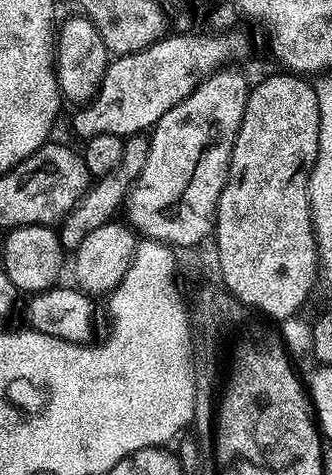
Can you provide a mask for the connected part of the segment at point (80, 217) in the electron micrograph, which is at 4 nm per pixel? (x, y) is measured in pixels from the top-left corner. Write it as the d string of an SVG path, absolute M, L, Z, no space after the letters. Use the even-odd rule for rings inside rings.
M145 135L125 137L126 145L124 146L124 158L120 158L120 166L116 166L116 170L112 170L112 174L97 177L87 188L85 194L80 197L75 208L62 221L57 229L58 240L62 243L63 249L77 250L84 238L88 238L88 234L92 234L92 230L104 226L119 214L118 207L122 203L127 203L128 197L131 195L131 189L134 188L144 170L145 159L148 158L150 141Z

